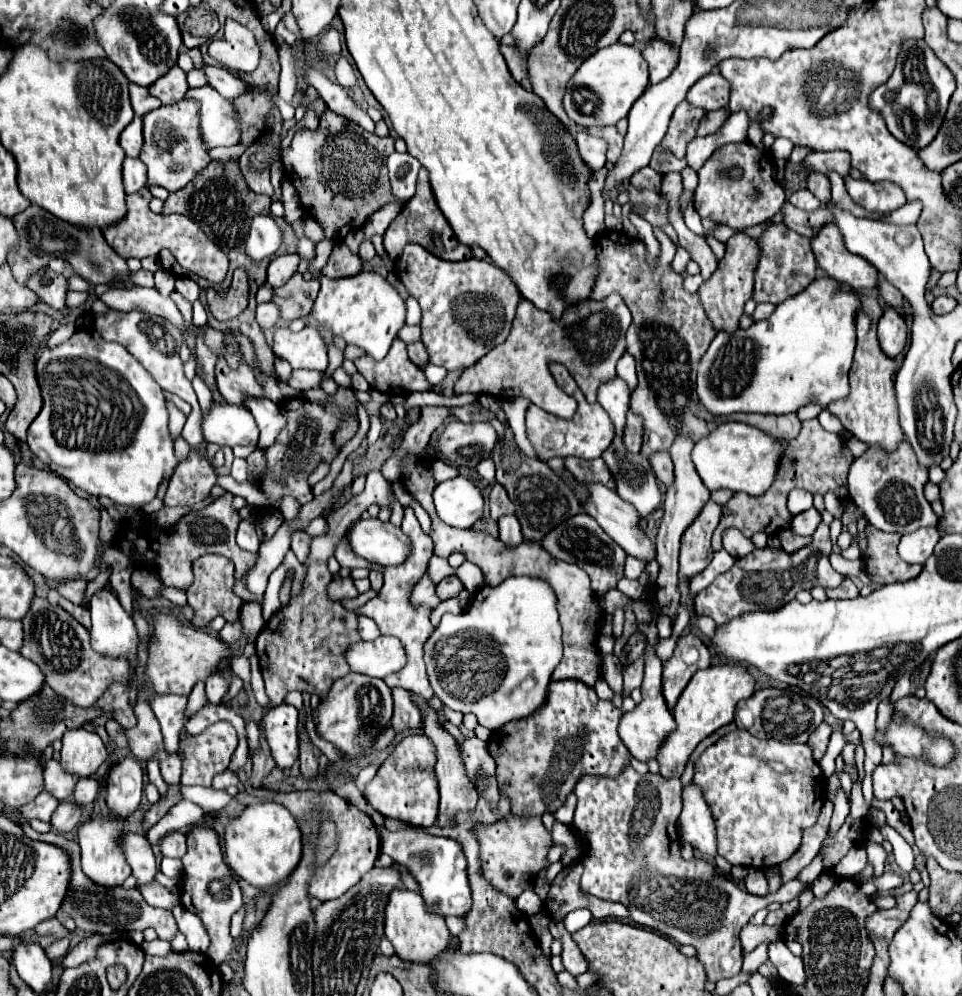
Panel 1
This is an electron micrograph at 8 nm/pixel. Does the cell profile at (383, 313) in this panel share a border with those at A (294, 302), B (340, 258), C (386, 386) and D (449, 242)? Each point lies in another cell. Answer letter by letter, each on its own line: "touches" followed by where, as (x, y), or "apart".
A: touches (316, 298)
B: touches (343, 276)
C: touches (388, 350)
D: apart

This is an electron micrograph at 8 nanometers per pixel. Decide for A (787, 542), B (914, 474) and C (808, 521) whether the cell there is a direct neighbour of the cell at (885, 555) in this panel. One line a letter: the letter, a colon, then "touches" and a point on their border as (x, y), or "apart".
A: apart
B: touches (884, 530)
C: apart

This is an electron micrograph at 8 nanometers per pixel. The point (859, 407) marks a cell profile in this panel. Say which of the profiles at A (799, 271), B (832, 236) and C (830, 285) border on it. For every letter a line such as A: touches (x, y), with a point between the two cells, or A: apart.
A: apart
B: touches (867, 291)
C: touches (853, 354)

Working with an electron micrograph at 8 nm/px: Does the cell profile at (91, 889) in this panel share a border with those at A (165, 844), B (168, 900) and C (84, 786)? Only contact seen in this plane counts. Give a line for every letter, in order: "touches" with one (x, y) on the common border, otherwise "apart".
A: apart
B: touches (148, 903)
C: apart

